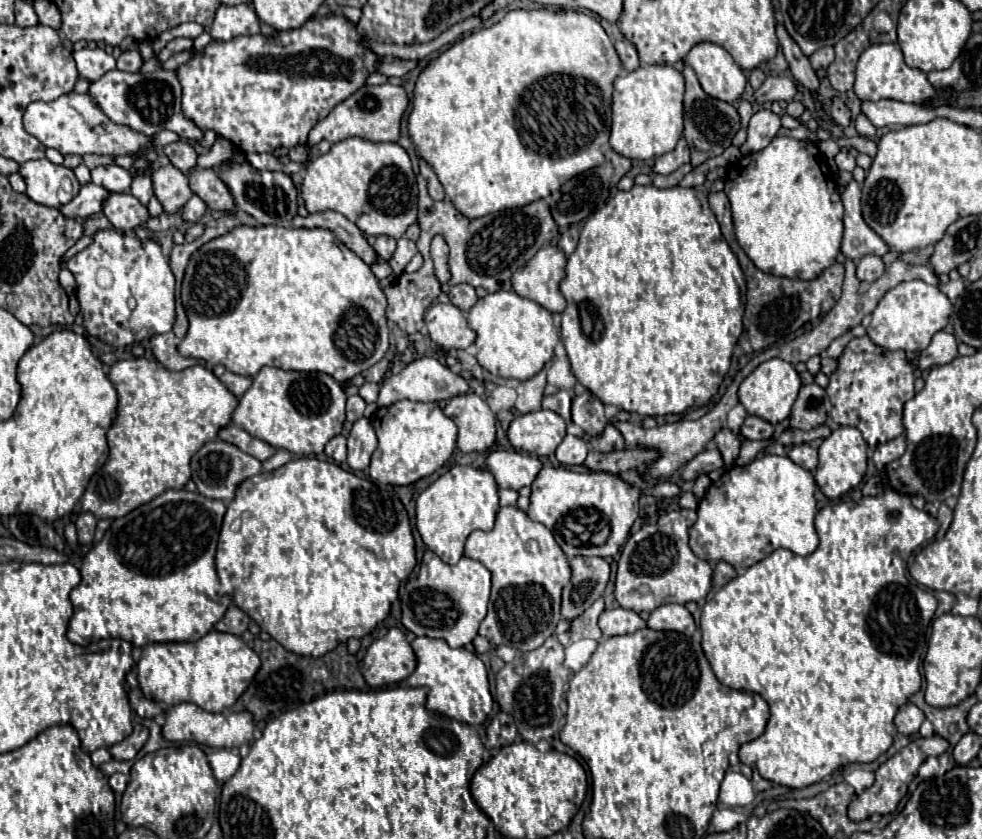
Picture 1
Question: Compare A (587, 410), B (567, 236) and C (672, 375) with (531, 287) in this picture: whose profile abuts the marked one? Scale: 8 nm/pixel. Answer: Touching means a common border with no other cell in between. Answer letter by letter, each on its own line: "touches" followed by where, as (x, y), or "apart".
A: apart
B: touches (561, 249)
C: touches (558, 286)

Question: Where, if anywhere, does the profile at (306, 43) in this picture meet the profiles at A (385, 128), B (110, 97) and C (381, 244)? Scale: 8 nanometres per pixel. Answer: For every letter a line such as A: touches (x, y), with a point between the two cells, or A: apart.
A: touches (332, 109)
B: touches (181, 104)
C: apart

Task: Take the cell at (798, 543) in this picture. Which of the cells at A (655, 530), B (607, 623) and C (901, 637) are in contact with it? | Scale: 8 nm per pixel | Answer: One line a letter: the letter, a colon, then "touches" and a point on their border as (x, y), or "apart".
A: touches (690, 545)
B: apart
C: touches (788, 548)

